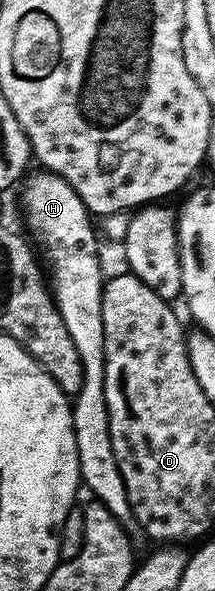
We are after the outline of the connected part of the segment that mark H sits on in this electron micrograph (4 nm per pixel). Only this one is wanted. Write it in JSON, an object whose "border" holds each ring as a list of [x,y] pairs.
{"border":[[[46,170],[38,171],[32,171],[22,181],[23,208],[47,255],[45,268],[49,273],[49,288],[53,293],[55,308],[61,314],[61,322],[65,322],[65,330],[69,330],[69,338],[81,358],[82,386],[73,398],[71,411],[80,481],[117,518],[119,525],[126,530],[132,547],[141,552],[149,544],[149,537],[129,506],[128,492],[113,454],[112,436],[109,434],[108,404],[105,402],[105,326],[101,322],[105,275],[99,265],[99,240],[91,225],[93,216],[87,211],[85,202],[81,202],[77,190],[73,190],[63,176]]]}

